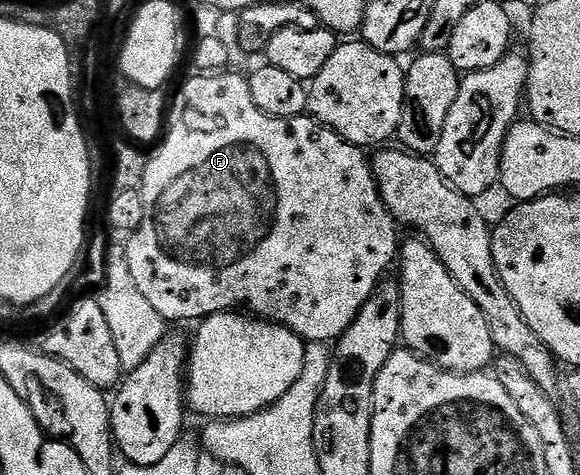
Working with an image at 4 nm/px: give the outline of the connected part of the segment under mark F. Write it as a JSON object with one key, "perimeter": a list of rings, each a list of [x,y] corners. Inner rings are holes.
{"perimeter":[[[198,72],[195,78],[190,78],[178,90],[178,95],[172,98],[172,105],[168,110],[168,129],[165,131],[164,137],[153,147],[154,155],[151,153],[146,160],[144,168],[143,182],[140,187],[144,204],[144,220],[140,224],[138,230],[129,235],[125,247],[128,256],[128,272],[132,272],[132,280],[136,280],[136,288],[140,288],[140,293],[148,300],[148,304],[152,304],[152,308],[156,308],[156,312],[160,312],[160,316],[164,316],[167,324],[174,322],[190,322],[207,318],[209,314],[224,314],[227,312],[249,312],[251,315],[266,319],[267,322],[278,322],[282,326],[287,326],[292,332],[299,334],[303,340],[309,342],[333,343],[342,337],[343,332],[351,326],[356,320],[356,316],[360,312],[360,308],[364,308],[364,304],[369,298],[375,297],[378,281],[386,274],[386,269],[390,265],[395,265],[396,259],[400,254],[400,237],[398,238],[399,223],[394,221],[390,215],[390,209],[384,204],[382,194],[378,190],[378,181],[374,179],[374,168],[371,159],[368,157],[367,151],[361,146],[353,146],[350,142],[346,142],[336,133],[322,125],[321,122],[314,121],[313,117],[303,116],[300,118],[277,118],[276,116],[268,116],[256,108],[256,100],[252,100],[252,88],[250,87],[249,77],[243,74],[228,74],[229,72]]]}

